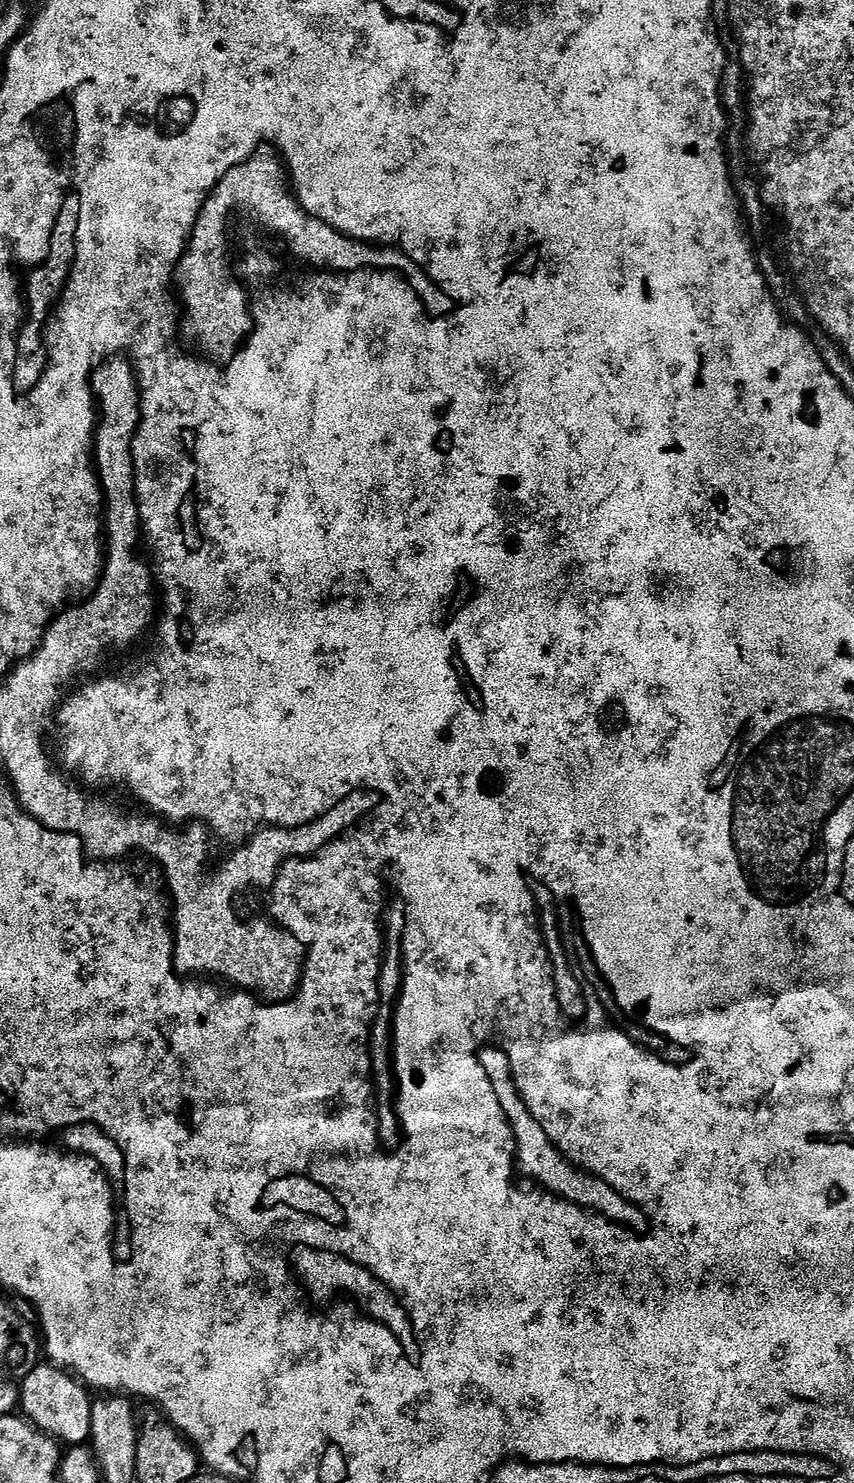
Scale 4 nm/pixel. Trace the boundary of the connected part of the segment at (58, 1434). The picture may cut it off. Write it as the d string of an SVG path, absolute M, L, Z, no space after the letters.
M50 1362L34 1367L20 1384L20 1408L23 1415L40 1431L68 1446L80 1446L92 1435L91 1391L73 1373Z

